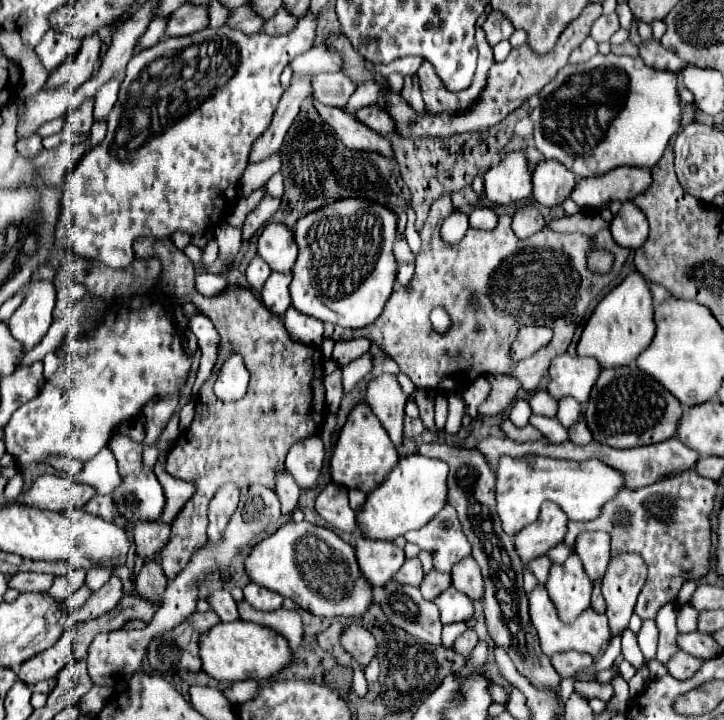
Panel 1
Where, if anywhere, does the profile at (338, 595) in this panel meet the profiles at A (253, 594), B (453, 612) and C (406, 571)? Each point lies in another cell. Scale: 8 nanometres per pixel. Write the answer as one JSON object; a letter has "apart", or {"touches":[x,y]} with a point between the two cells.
{"A":{"touches":[267,588]},"B":"apart","C":"apart"}

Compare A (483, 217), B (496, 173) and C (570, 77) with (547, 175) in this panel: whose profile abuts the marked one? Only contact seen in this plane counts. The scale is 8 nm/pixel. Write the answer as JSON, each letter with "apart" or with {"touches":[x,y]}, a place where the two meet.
{"A":"apart","B":{"touches":[531,183]},"C":{"touches":[563,164]}}

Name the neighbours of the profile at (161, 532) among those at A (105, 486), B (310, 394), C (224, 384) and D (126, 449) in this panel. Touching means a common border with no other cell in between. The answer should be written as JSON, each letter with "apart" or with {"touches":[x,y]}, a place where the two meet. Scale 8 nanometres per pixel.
{"A":"apart","B":{"touches":[168,538]},"C":"apart","D":{"touches":[146,519]}}

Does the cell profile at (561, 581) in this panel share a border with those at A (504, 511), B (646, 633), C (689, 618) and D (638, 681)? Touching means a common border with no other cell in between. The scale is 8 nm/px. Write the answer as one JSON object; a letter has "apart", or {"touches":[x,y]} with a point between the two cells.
{"A":"apart","B":"apart","C":"apart","D":"apart"}

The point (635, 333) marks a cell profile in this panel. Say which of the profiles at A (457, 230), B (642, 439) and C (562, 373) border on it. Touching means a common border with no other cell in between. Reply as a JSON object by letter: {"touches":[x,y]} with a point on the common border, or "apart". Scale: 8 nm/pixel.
{"A":"apart","B":{"touches":[617,367]},"C":{"touches":[590,357]}}

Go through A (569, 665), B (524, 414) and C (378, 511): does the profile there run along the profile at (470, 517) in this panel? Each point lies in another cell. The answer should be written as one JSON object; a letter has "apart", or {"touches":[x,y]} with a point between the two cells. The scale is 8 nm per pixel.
{"A":{"touches":[555,669]},"B":"apart","C":{"touches":[445,464]}}

